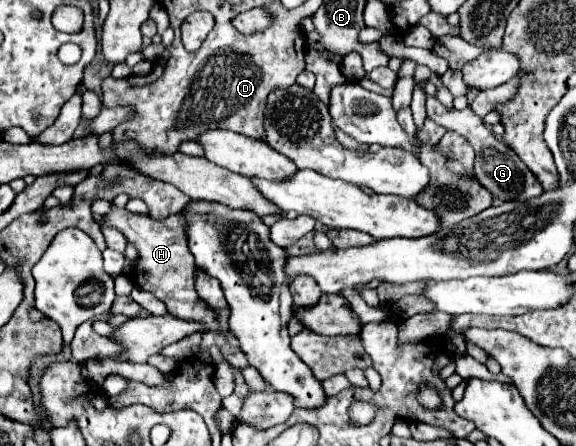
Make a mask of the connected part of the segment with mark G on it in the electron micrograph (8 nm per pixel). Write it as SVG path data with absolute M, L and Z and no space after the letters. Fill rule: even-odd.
M436 97L426 99L426 109L428 109L428 117L432 121L436 121L438 125L446 127L448 131L456 131L458 135L466 137L472 147L476 149L476 161L474 161L474 173L478 177L478 181L494 195L500 197L502 201L510 201L510 199L532 199L542 195L542 185L538 183L538 179L534 177L534 173L522 163L522 159L502 141L498 141L490 129L484 127L484 123L480 121L480 117L472 111L472 109L464 109L464 111L456 111L456 109L446 109Z

